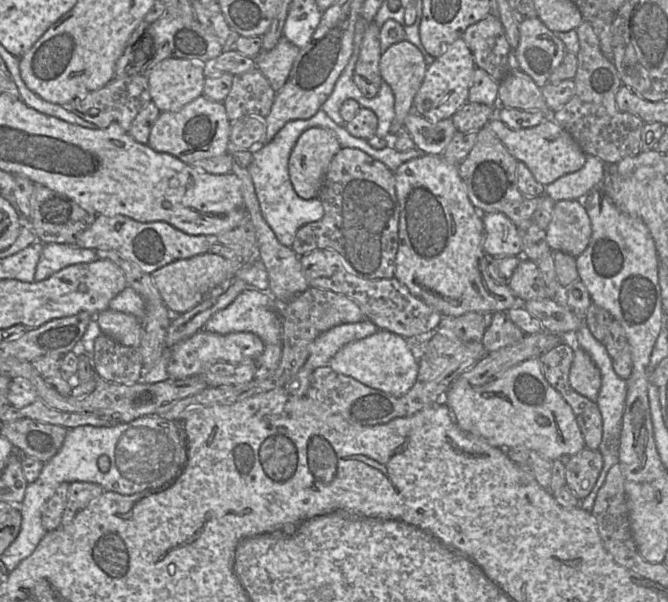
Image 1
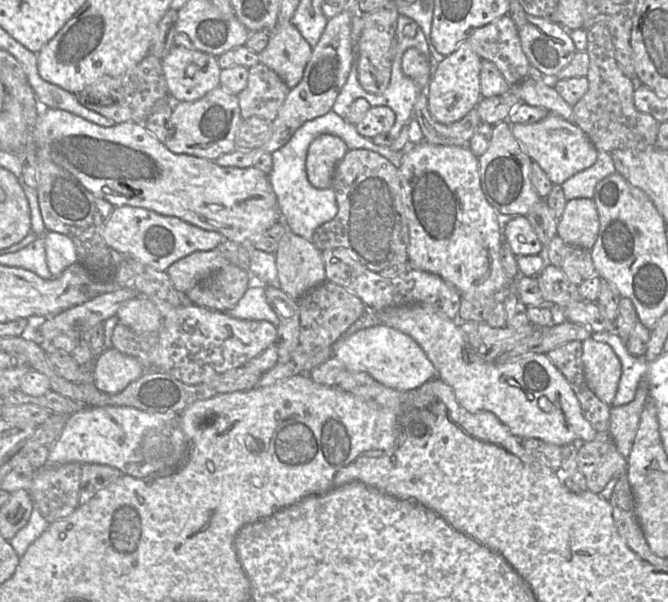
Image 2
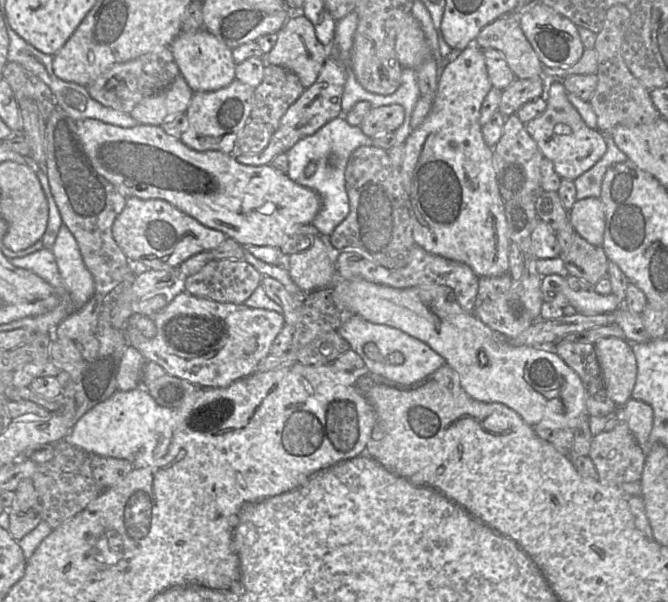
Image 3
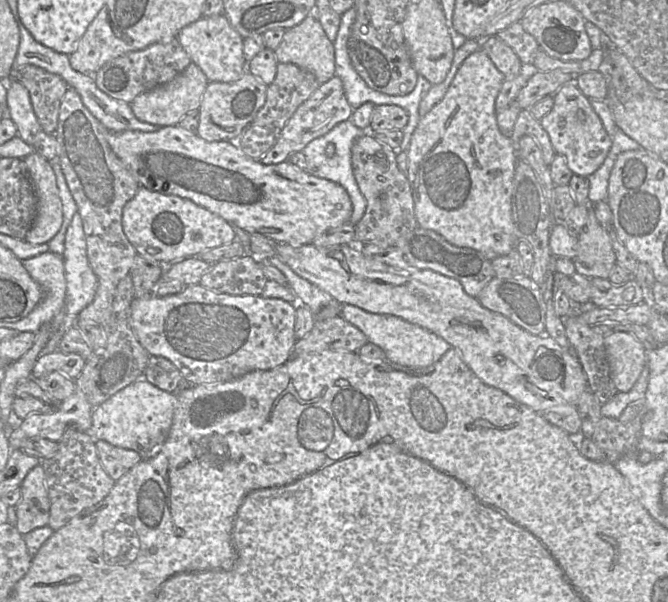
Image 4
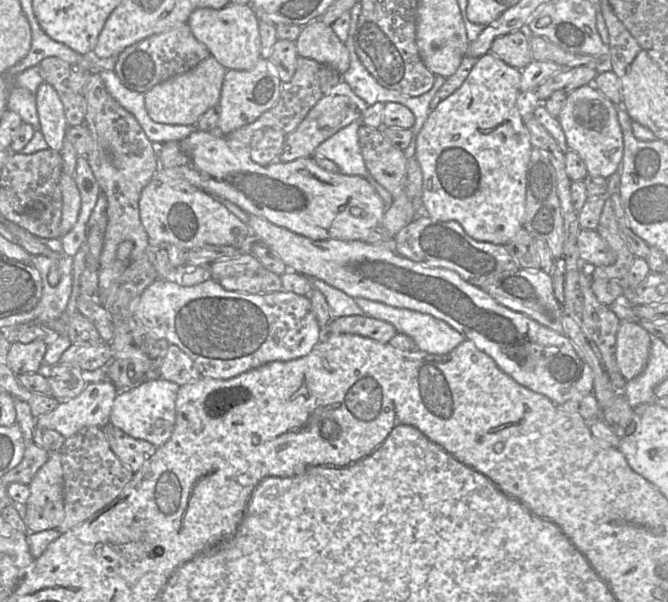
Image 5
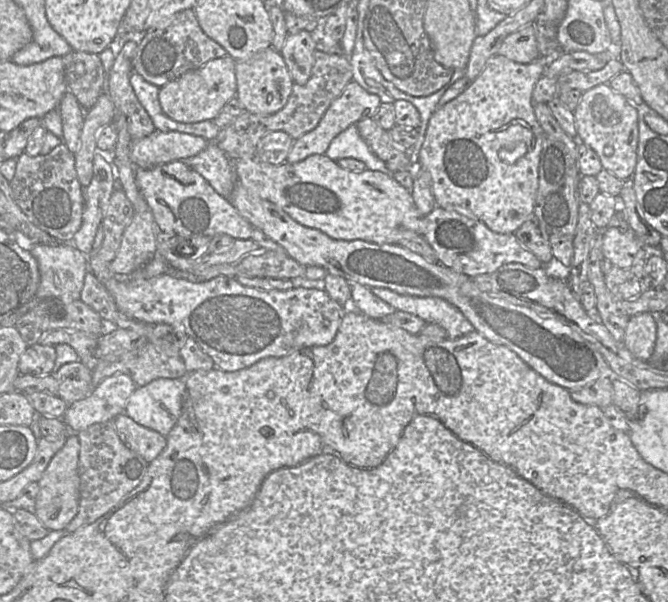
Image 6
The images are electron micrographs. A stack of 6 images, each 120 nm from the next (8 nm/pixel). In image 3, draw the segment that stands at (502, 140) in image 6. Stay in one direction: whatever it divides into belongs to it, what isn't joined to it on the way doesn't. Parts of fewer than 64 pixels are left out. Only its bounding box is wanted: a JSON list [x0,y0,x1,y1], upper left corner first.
[400,44,511,278]

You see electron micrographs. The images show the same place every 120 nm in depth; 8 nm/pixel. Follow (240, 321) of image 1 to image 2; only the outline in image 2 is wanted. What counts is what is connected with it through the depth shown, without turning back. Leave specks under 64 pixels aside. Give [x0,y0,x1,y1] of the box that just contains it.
[227,286,279,327]

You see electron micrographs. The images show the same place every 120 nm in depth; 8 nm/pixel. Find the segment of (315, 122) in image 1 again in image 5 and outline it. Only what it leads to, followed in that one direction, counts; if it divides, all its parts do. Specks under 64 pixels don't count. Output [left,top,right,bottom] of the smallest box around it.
[313,120,394,209]

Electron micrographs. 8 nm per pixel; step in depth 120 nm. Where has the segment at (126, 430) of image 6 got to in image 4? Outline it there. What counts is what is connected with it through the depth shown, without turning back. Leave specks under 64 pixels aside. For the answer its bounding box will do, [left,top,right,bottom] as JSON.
[96,440,143,481]

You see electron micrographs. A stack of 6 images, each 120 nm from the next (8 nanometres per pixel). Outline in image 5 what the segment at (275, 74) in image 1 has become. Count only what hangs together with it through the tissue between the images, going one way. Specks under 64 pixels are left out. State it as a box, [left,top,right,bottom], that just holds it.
[295,21,349,74]

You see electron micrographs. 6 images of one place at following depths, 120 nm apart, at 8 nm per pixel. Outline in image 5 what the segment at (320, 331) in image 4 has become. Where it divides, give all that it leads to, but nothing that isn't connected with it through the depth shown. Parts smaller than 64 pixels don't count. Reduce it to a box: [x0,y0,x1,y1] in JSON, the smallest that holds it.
[325,315,399,343]

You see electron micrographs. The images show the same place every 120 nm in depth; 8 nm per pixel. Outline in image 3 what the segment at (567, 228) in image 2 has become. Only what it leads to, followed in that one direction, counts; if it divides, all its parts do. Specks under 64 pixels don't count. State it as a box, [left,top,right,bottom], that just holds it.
[568,198,605,246]

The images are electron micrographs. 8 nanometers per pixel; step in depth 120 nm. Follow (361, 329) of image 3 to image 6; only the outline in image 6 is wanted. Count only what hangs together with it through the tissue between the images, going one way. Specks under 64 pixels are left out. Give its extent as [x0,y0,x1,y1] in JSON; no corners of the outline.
[371,288,474,339]

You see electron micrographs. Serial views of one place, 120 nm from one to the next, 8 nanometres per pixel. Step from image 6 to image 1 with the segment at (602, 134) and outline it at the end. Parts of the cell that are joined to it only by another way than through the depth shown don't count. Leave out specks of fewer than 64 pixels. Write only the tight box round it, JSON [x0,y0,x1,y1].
[485,117,587,186]

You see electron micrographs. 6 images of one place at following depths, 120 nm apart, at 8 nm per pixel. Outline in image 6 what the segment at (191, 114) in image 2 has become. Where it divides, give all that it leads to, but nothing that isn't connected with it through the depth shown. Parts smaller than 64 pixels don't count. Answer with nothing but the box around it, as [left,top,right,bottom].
[234,48,294,115]

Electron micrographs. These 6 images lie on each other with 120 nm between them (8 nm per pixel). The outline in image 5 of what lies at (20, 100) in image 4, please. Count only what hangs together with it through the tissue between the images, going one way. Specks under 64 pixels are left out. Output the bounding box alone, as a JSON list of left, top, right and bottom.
[35,83,67,152]

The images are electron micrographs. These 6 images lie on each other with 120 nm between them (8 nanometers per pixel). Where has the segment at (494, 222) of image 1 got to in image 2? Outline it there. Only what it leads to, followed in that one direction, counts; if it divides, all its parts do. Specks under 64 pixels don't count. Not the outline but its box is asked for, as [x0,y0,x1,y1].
[502,216,545,256]

